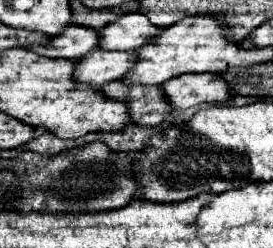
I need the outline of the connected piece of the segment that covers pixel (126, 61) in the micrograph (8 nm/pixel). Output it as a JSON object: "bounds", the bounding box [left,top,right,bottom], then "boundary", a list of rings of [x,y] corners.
{"bounds":[76,49,138,87],"boundary":[[[96,49],[96,53],[88,53],[88,57],[82,57],[78,61],[76,81],[100,87],[114,79],[122,79],[136,65],[136,61],[138,57],[130,57],[128,51]]]}

